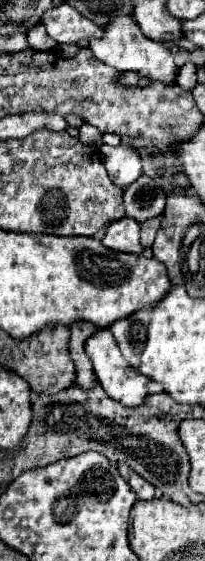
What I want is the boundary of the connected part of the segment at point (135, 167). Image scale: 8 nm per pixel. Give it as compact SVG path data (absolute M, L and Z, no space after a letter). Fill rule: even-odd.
M104 145L104 147L100 147L100 151L102 151L104 167L116 187L120 187L120 189L130 187L130 183L134 183L142 175L142 159L132 147Z

